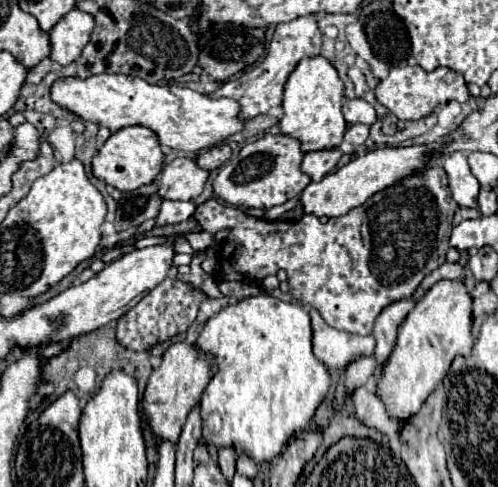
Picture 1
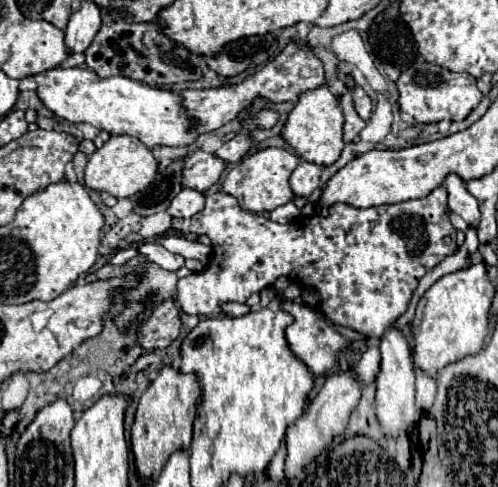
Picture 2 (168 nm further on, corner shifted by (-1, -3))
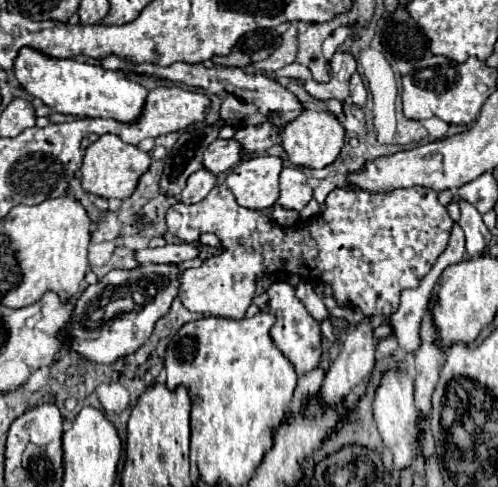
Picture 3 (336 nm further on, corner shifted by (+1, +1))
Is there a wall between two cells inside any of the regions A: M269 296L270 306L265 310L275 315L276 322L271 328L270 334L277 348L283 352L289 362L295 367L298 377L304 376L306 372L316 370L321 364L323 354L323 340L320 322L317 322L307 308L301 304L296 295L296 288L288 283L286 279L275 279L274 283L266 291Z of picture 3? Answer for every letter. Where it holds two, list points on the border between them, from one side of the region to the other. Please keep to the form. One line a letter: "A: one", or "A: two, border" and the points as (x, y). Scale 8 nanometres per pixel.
A: one

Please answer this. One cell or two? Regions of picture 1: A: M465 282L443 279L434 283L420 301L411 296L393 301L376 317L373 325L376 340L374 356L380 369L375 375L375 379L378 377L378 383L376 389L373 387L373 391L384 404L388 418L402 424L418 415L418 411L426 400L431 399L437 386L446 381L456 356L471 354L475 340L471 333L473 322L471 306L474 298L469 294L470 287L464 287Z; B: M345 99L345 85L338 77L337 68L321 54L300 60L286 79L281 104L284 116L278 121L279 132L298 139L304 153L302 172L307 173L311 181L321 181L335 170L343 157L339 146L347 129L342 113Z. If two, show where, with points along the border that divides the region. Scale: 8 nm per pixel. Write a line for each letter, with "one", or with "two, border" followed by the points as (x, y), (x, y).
A: two, border (417, 301), (397, 327), (393, 347), (385, 362), (380, 366)
B: two, border (338, 147), (309, 150), (304, 154)

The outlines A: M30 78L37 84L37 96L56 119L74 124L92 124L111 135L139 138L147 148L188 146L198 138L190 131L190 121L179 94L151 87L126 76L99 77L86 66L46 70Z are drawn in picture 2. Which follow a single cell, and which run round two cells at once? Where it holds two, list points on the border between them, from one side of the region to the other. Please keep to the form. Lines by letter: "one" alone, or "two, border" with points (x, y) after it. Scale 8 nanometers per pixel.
A: one

